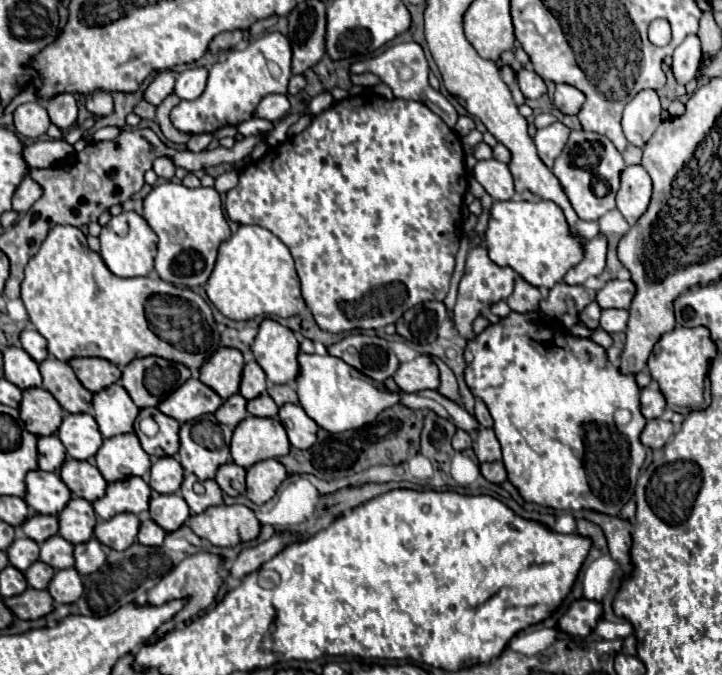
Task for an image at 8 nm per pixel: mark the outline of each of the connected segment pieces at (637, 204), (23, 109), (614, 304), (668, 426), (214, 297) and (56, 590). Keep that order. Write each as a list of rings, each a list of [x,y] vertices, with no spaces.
[[[628,166],[622,172],[622,184],[616,194],[616,204],[626,222],[632,226],[646,212],[652,194],[652,180],[642,166]]]
[[[28,102],[14,110],[14,126],[22,136],[38,138],[48,130],[50,118],[40,102]]]
[[[610,280],[606,282],[606,286],[596,294],[596,302],[602,310],[608,308],[628,308],[632,302],[636,288],[630,280],[622,282],[622,280]]]
[[[648,420],[646,422],[646,428],[642,430],[642,444],[646,448],[652,448],[652,450],[658,450],[658,448],[664,448],[664,444],[670,440],[670,436],[674,434],[674,426],[672,422],[666,422],[666,420]]]
[[[240,226],[232,238],[220,244],[216,266],[204,288],[210,302],[226,318],[238,322],[266,314],[290,318],[306,308],[290,250],[262,226]]]
[[[76,568],[58,570],[54,580],[50,582],[48,592],[50,592],[50,596],[54,598],[56,604],[72,604],[72,602],[76,602],[84,592],[84,584],[82,584],[82,578],[80,578],[78,570]]]

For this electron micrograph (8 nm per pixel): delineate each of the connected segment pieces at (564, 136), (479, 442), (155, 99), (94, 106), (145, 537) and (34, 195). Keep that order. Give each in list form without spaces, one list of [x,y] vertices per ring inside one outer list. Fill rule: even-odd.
[[[554,122],[552,126],[540,128],[536,132],[534,142],[536,142],[536,148],[538,148],[538,156],[548,168],[552,168],[554,160],[562,152],[562,148],[568,140],[568,134],[570,134],[570,128],[566,128],[562,122]]]
[[[480,428],[478,432],[478,438],[474,442],[474,454],[478,458],[478,462],[496,462],[500,460],[500,444],[498,444],[498,438],[494,434],[494,430],[488,430],[488,428]]]
[[[174,72],[160,74],[144,92],[144,100],[148,100],[154,106],[162,104],[162,100],[174,92],[174,76],[176,76]]]
[[[94,92],[86,98],[86,108],[94,116],[110,116],[114,112],[114,100],[108,92]]]
[[[144,520],[140,524],[140,532],[138,532],[138,542],[144,546],[162,546],[164,544],[164,536],[166,532],[154,524],[154,520]]]
[[[26,174],[24,180],[22,180],[22,186],[18,186],[18,190],[14,194],[12,208],[16,212],[22,212],[24,214],[40,196],[42,196],[42,186],[30,174]]]

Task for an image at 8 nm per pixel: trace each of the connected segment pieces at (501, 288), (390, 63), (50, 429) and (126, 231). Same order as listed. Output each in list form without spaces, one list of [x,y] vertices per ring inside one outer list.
[[[476,246],[468,252],[468,260],[466,260],[466,272],[460,280],[460,288],[458,288],[458,300],[450,312],[450,318],[454,322],[456,332],[468,342],[474,340],[474,320],[482,314],[482,310],[490,310],[494,304],[508,300],[508,296],[514,292],[514,282],[516,276],[514,272],[510,272],[510,268],[498,268],[488,256],[486,256],[486,248]]]
[[[402,42],[402,44],[396,44],[396,46],[390,46],[388,50],[384,50],[380,56],[376,58],[370,58],[370,60],[364,60],[364,62],[356,62],[350,67],[352,74],[364,74],[364,72],[372,72],[376,76],[380,76],[380,80],[384,84],[388,84],[394,92],[396,98],[404,98],[404,100],[422,100],[432,112],[436,112],[446,124],[448,128],[454,128],[456,126],[456,120],[458,120],[458,112],[454,110],[454,106],[438,92],[434,90],[430,84],[428,84],[428,62],[426,62],[426,56],[424,56],[424,50],[418,42]]]
[[[28,388],[22,392],[20,418],[34,436],[54,436],[62,424],[62,416],[62,406],[44,388]]]
[[[122,212],[120,216],[114,216],[100,232],[100,256],[108,266],[108,270],[120,278],[148,276],[152,272],[156,244],[158,236],[154,236],[152,228],[136,212]]]

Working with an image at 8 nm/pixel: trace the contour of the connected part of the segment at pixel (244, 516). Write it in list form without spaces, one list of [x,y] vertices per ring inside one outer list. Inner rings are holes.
[[[214,506],[190,518],[190,528],[220,548],[234,548],[260,536],[260,522],[248,506]]]

